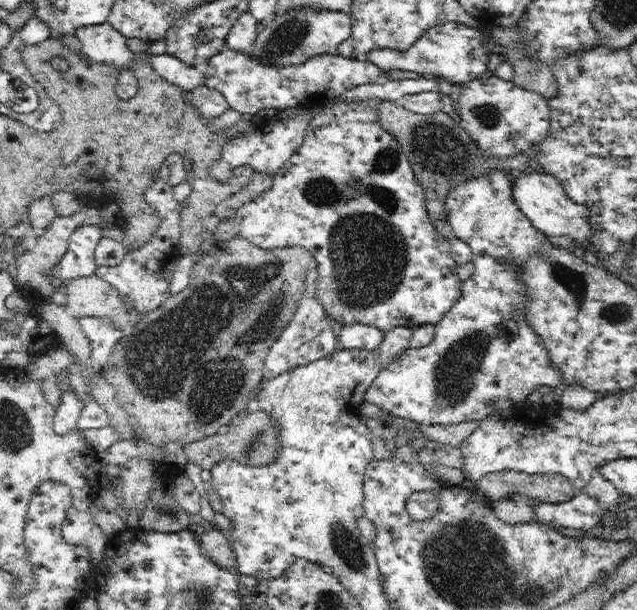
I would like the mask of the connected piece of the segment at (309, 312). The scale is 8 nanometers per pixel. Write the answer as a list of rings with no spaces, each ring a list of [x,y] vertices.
[[[311,263],[306,271],[305,294],[301,296],[297,312],[295,312],[292,320],[269,349],[262,379],[277,378],[277,376],[289,372],[297,366],[305,366],[321,358],[327,358],[336,351],[338,344],[336,328],[334,324],[330,323],[325,308],[317,299],[315,282],[317,282],[317,266],[315,263]]]

